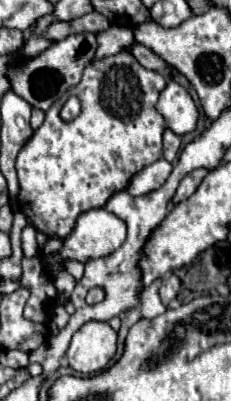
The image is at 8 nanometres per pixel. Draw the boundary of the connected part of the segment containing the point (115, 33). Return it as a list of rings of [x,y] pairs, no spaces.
[[[114,24],[112,28],[108,28],[104,32],[98,32],[96,40],[98,40],[98,48],[96,48],[94,60],[102,60],[108,54],[118,54],[120,50],[132,48],[136,44],[132,28],[118,26],[118,24]]]

